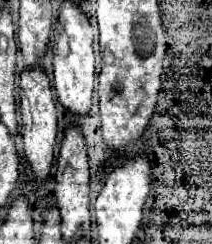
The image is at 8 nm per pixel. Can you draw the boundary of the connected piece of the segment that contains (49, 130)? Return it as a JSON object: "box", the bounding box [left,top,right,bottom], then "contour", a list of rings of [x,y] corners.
{"box":[20,70,58,184],"contour":[[[24,70],[20,74],[20,114],[22,114],[24,154],[34,174],[34,182],[42,184],[50,176],[50,168],[54,162],[54,144],[56,144],[56,134],[58,134],[54,96],[52,96],[50,82],[44,70]]]}

